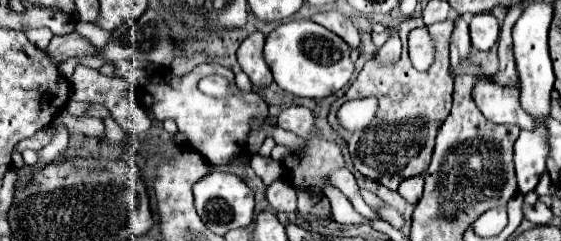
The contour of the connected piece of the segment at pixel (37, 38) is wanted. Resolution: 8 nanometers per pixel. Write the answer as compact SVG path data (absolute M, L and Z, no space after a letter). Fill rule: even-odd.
M29 29L29 31L25 31L25 35L29 37L29 41L37 47L37 49L45 49L47 45L49 45L49 41L53 39L53 33L51 33L51 29Z

